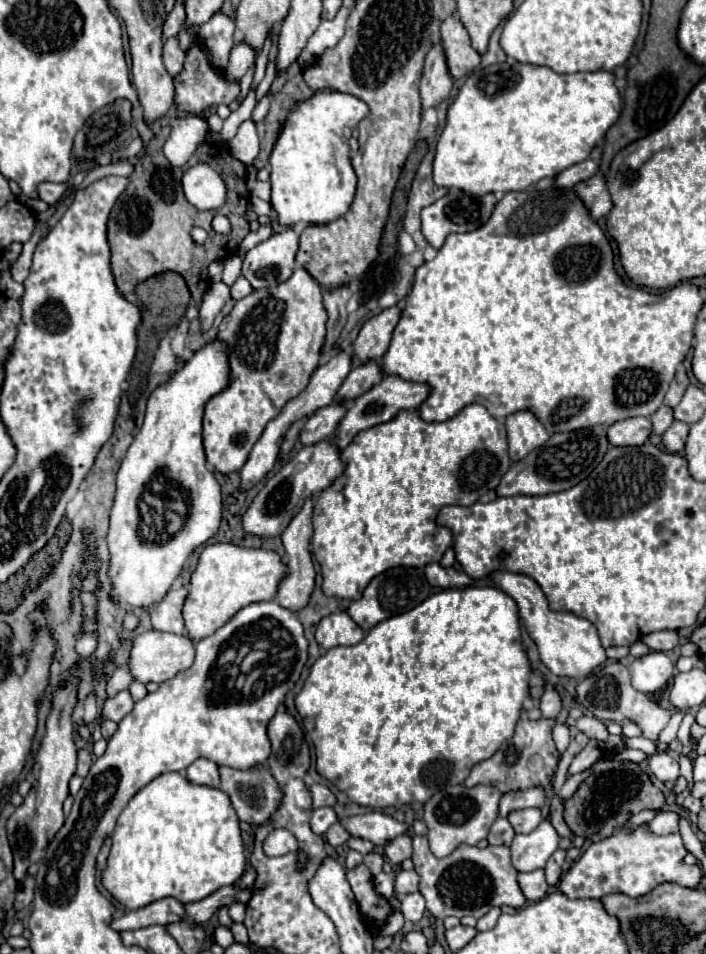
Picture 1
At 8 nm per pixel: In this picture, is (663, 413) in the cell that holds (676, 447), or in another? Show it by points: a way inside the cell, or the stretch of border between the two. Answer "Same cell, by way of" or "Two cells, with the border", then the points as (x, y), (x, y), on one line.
Two cells, with the border (662, 436), (663, 433), (665, 433), (665, 431), (667, 431), (667, 429), (674, 423), (674, 420)

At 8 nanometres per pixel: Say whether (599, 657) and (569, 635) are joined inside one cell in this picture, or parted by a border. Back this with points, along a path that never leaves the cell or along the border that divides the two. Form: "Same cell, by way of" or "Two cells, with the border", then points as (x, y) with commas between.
Same cell, by way of (593, 649)

